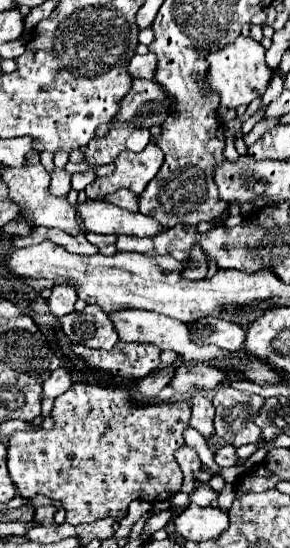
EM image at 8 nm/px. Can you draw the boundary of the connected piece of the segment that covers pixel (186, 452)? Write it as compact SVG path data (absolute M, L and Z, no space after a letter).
M181 447L181 449L175 453L175 457L177 457L177 463L179 463L179 467L181 467L183 475L185 475L183 491L185 491L185 493L193 493L195 483L197 483L195 473L197 473L197 471L203 471L205 465L201 463L197 451L191 449L191 447Z

